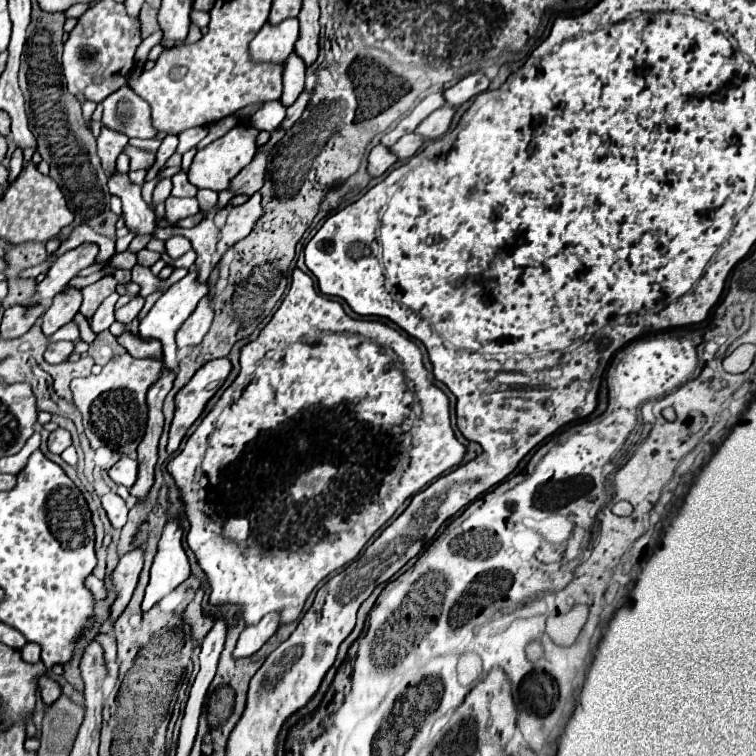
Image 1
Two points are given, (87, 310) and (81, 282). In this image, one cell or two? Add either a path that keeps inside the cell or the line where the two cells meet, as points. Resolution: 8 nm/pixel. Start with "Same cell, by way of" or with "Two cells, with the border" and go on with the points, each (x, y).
Two cells, with the border (82, 290), (82, 288), (98, 282), (104, 276), (114, 275)

